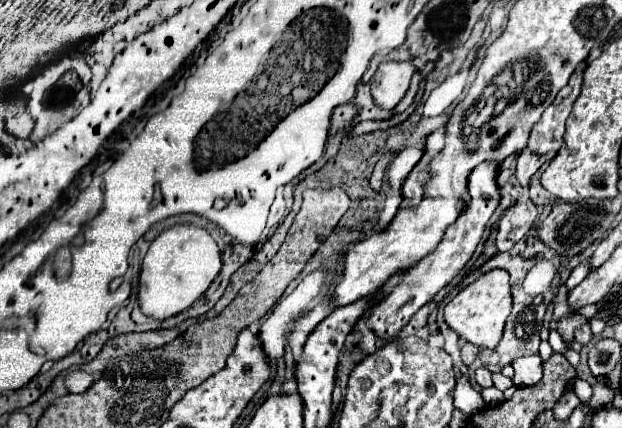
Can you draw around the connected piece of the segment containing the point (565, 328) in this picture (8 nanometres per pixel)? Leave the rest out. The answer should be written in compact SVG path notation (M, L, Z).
M577 314L567 316L567 318L563 318L563 320L557 322L557 330L559 330L559 334L563 336L563 340L565 340L567 346L569 346L571 340L573 340L573 332L575 332L575 328L581 326L583 322L587 322L587 318L585 318L585 316L577 316Z

